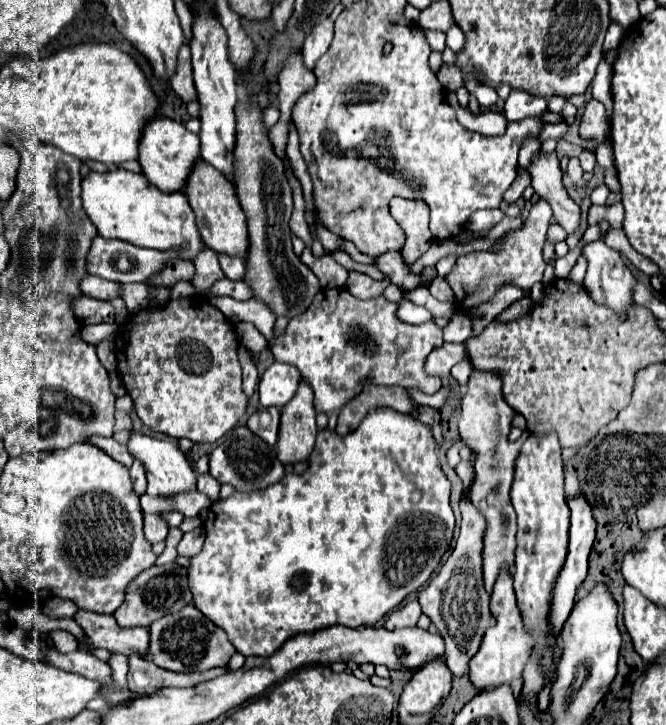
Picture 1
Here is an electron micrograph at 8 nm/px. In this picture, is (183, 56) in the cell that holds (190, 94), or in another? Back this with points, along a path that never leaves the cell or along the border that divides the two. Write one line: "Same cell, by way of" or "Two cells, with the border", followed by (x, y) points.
Same cell, by way of (181, 77)

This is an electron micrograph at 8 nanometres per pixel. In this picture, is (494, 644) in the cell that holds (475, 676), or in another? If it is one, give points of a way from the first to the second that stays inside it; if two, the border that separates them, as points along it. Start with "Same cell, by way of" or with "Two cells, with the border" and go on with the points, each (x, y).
Same cell, by way of (494, 663)

